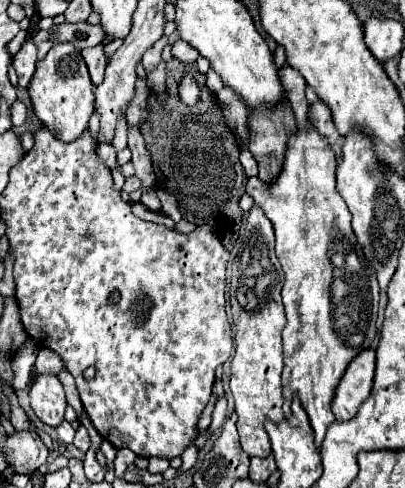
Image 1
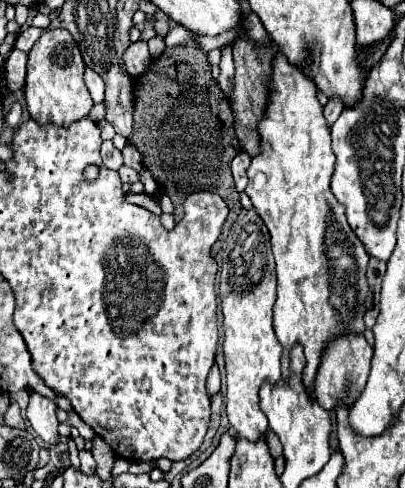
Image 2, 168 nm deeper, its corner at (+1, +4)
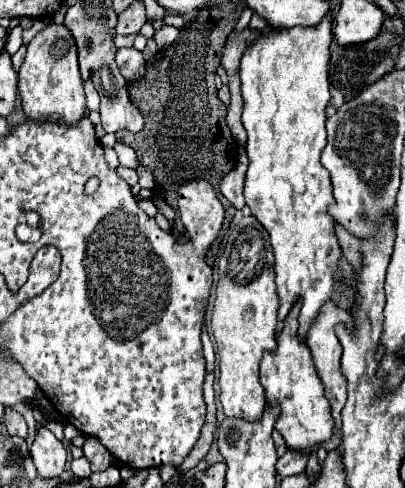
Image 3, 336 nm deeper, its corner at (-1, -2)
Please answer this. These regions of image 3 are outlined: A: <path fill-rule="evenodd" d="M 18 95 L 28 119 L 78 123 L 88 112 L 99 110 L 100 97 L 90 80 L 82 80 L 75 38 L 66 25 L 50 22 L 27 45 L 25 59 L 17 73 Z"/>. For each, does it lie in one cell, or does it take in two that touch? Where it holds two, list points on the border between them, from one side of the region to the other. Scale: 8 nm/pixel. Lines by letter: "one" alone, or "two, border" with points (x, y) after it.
A: two, border (84, 80), (82, 87), (87, 112)

